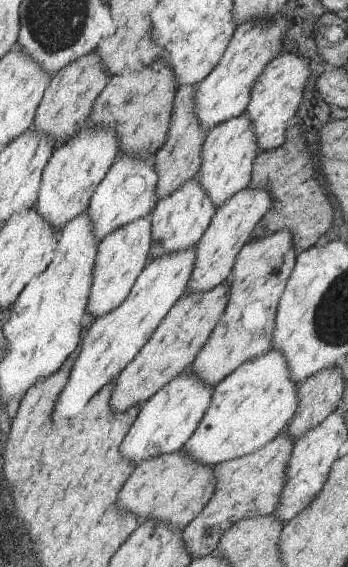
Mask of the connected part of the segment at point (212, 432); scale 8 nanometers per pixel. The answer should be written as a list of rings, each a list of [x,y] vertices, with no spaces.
[[[272,349],[270,353],[260,355],[260,357],[248,361],[244,365],[240,365],[236,371],[233,371],[222,383],[216,386],[210,409],[200,423],[200,427],[196,429],[196,433],[192,435],[192,439],[184,445],[184,451],[194,461],[215,467],[219,463],[244,457],[266,447],[268,443],[286,431],[292,417],[296,415],[296,411],[300,407],[299,386],[292,379],[290,365],[288,365],[282,351]]]

